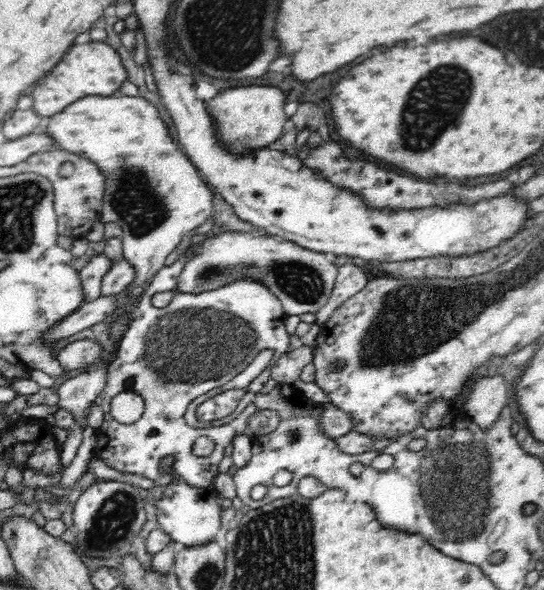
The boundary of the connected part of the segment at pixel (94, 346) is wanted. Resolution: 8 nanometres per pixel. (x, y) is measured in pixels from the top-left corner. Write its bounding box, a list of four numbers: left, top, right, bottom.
[55,339,103,370]

